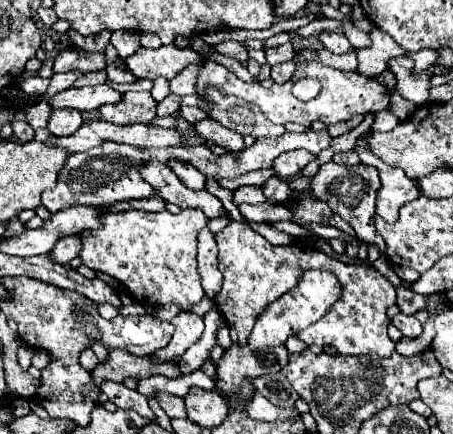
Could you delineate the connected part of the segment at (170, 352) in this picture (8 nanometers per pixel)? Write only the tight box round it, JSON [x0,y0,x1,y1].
[150,311,205,362]

